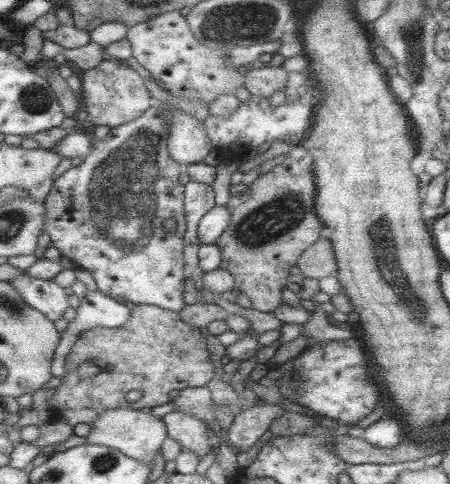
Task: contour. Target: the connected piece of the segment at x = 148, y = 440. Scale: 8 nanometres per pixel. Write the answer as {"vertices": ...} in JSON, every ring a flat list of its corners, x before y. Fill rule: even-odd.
{"vertices":[[116,407,97,414,88,425,88,433,84,436,86,444,106,446,124,454,128,458,139,460,147,465,154,462,161,442,166,438,164,423,149,410,130,407]]}

